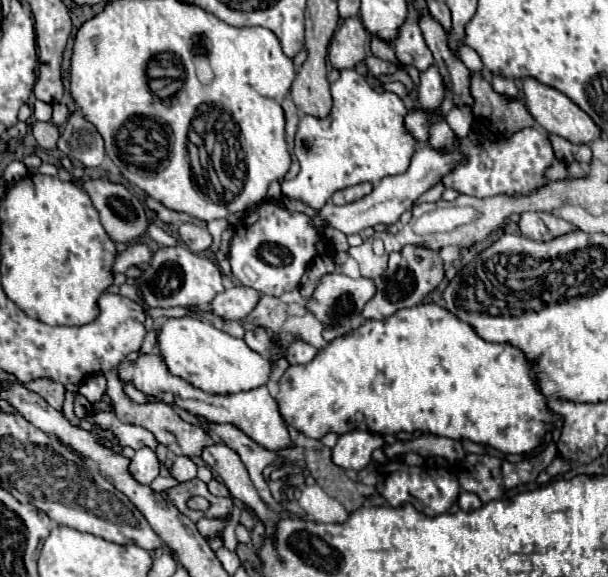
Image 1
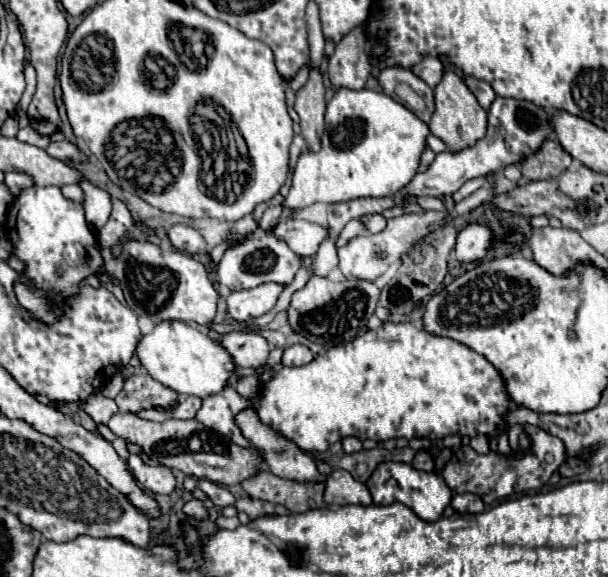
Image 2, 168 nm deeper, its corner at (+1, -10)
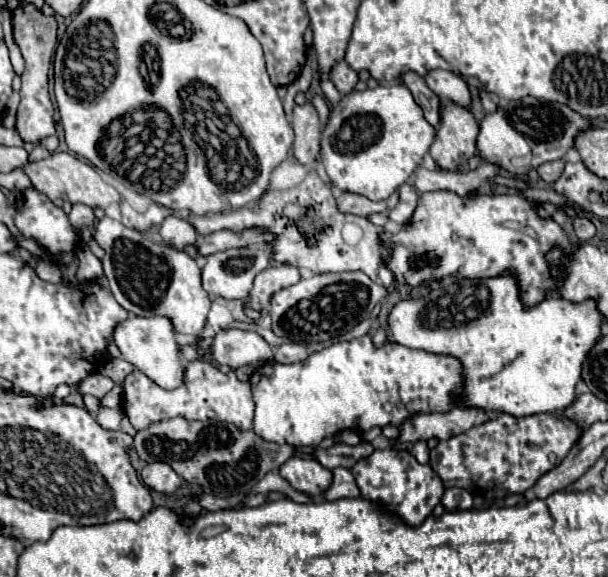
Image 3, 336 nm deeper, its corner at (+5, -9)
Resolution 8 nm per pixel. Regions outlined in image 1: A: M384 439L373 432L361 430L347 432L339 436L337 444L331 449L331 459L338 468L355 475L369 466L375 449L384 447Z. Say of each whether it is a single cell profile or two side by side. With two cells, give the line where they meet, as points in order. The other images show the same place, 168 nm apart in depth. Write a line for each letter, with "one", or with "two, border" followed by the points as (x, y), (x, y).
A: one

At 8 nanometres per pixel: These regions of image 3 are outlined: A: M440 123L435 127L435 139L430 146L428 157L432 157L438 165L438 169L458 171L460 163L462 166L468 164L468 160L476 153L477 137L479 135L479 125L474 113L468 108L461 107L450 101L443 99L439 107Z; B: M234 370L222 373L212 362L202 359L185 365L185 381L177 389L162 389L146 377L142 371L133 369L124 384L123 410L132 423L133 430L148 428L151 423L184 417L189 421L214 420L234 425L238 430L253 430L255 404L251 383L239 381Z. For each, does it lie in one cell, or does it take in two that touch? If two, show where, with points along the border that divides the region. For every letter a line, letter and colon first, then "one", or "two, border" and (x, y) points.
A: one
B: one

